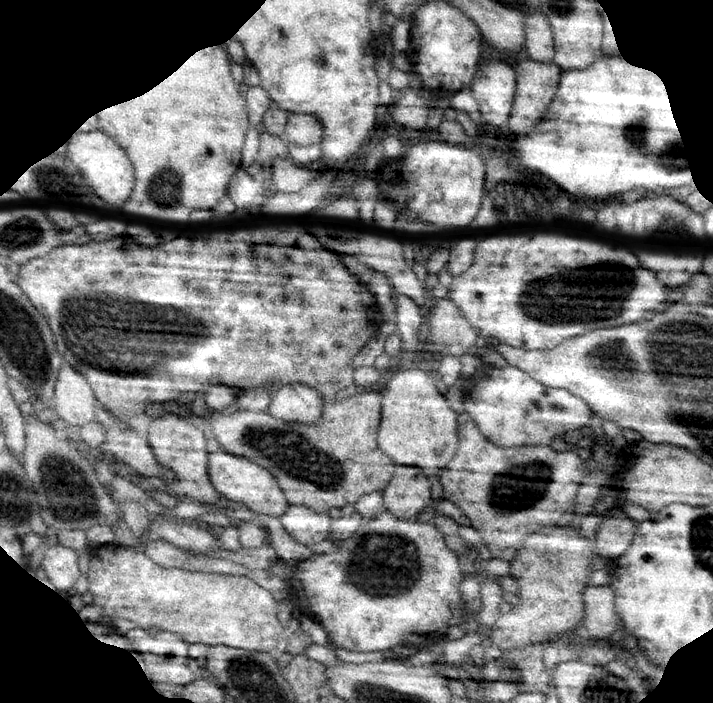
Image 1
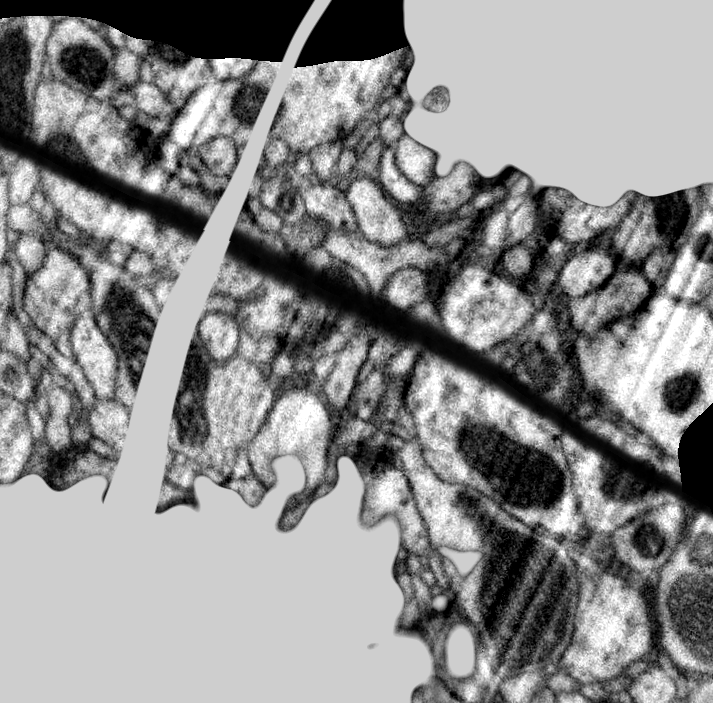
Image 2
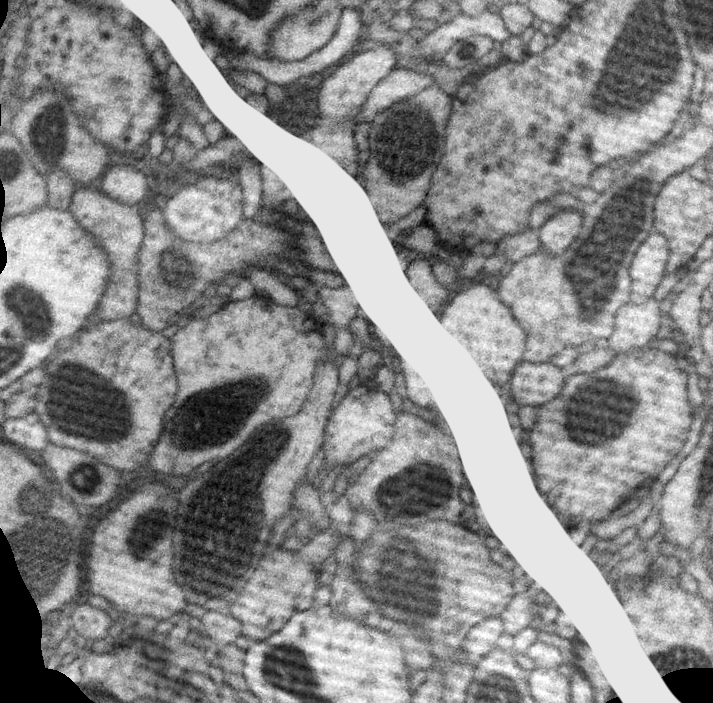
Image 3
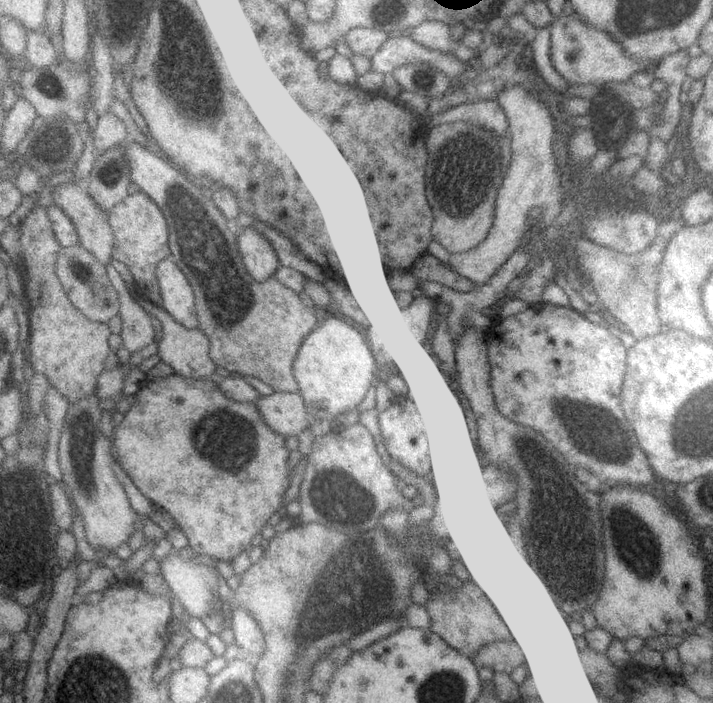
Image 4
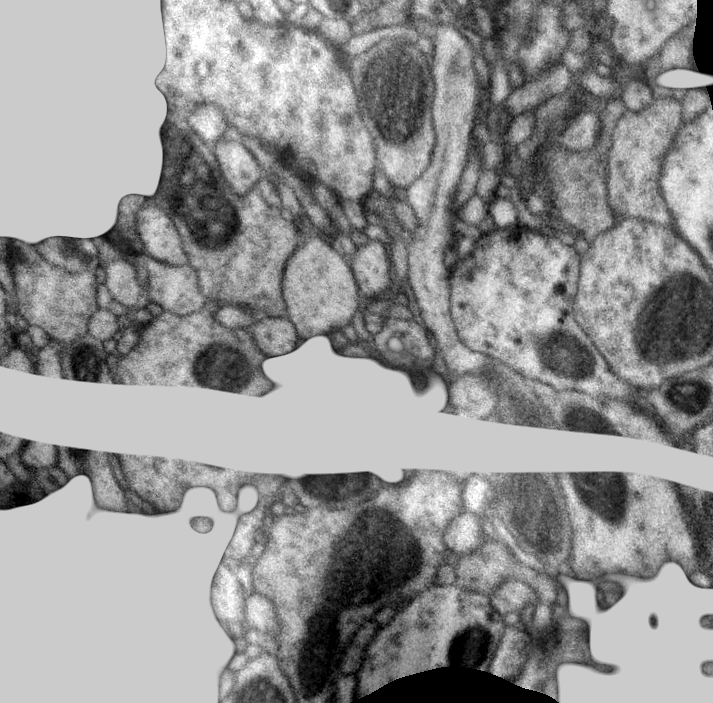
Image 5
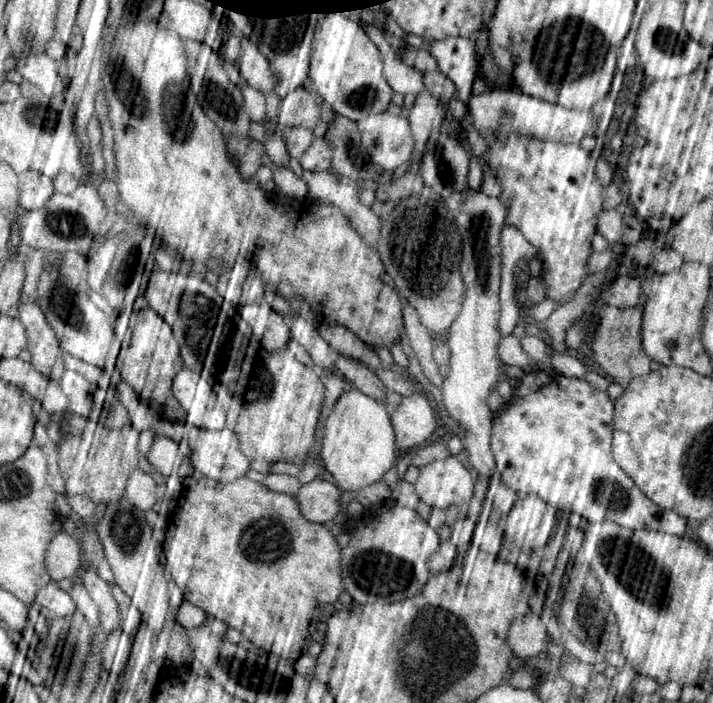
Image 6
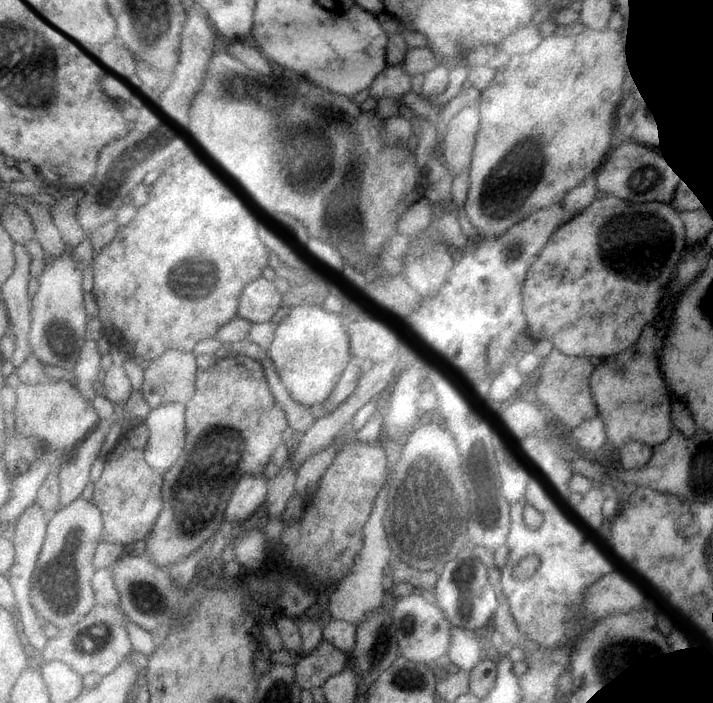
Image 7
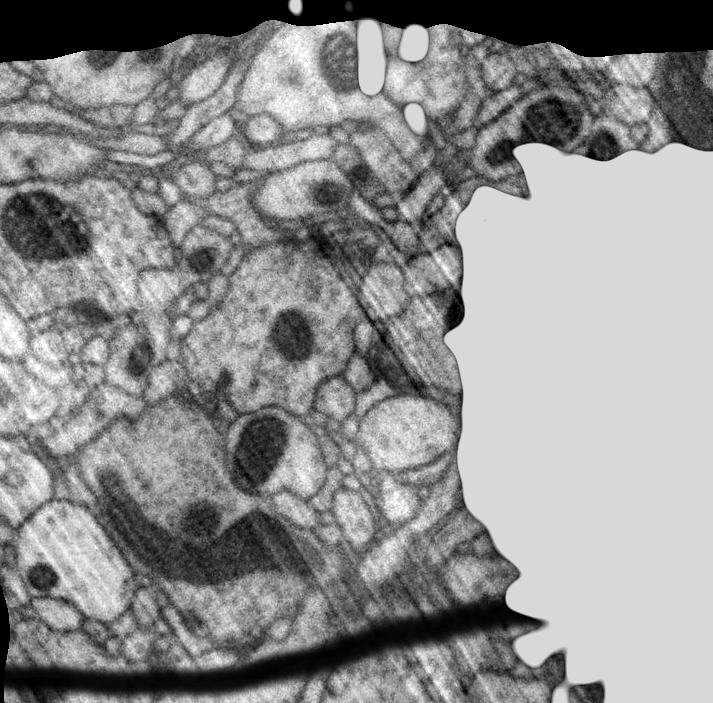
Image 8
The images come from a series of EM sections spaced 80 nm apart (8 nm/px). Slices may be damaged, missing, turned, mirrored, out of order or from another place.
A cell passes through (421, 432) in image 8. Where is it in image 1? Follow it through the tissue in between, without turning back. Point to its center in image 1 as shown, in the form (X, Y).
(418, 427)

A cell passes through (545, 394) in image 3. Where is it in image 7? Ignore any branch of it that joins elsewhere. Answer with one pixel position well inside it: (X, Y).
(259, 301)

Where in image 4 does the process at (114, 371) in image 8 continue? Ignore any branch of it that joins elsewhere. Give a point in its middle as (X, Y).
(196, 586)

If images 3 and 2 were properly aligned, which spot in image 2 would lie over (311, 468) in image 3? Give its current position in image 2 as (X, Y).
(431, 535)

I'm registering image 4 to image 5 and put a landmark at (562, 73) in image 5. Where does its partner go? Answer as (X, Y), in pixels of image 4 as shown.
(638, 175)

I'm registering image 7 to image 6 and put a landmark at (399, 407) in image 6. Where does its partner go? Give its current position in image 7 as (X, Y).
(360, 365)

